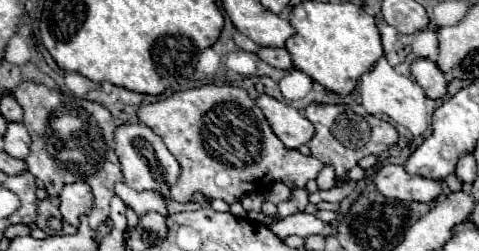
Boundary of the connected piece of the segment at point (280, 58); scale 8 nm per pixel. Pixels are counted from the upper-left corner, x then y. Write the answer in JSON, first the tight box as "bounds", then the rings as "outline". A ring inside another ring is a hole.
{"bounds":[256,47,292,69],"outline":[[[260,47],[260,51],[256,55],[272,67],[278,67],[278,69],[290,69],[292,67],[292,59],[284,47]]]}

